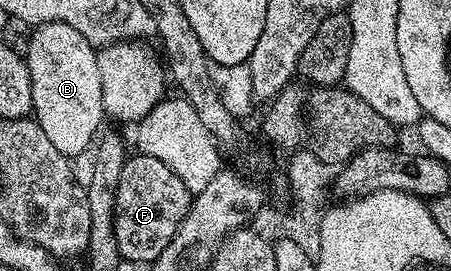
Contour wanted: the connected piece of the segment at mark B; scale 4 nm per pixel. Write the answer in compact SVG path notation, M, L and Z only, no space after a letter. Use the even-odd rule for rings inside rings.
M65 22L37 24L30 32L25 59L31 79L33 119L63 156L76 158L87 147L87 151L92 147L100 131L99 123L105 120L96 45L81 38L81 34Z

